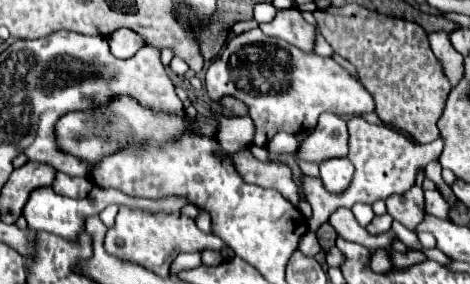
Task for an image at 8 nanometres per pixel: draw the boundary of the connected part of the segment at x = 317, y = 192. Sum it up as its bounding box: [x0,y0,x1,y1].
[302,116,444,232]

